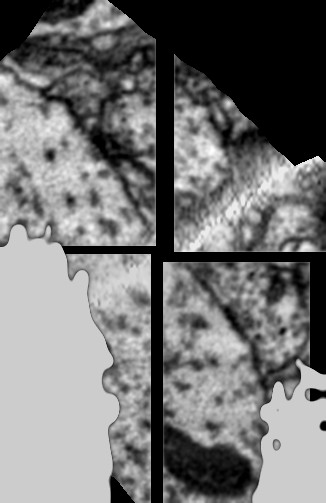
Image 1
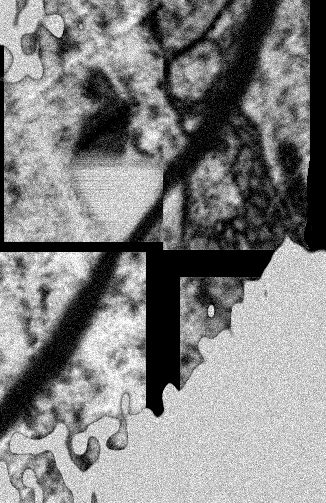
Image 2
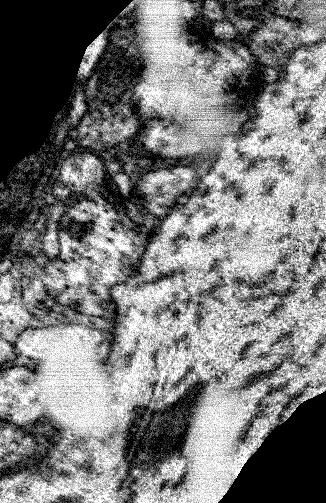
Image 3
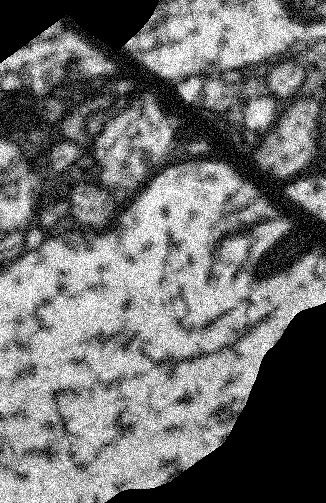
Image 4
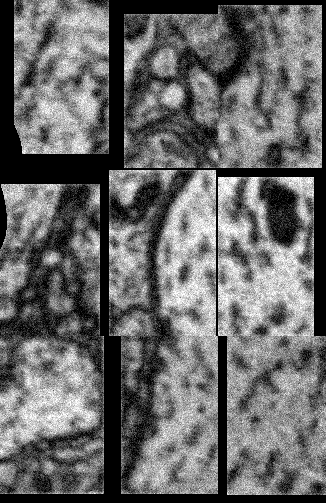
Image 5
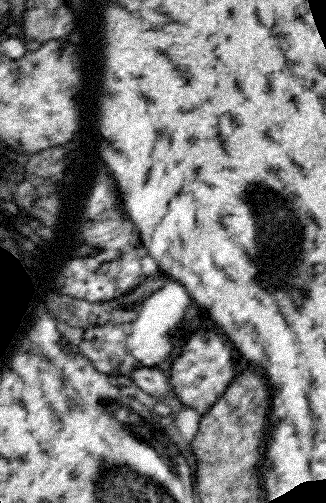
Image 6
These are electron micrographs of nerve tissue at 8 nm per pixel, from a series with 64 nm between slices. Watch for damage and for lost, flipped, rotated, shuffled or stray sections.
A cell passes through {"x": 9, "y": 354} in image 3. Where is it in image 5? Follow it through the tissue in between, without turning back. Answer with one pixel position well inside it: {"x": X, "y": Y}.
{"x": 165, "y": 65}

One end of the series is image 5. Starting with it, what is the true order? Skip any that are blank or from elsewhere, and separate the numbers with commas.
5, 4, 2, 6, 1, 3

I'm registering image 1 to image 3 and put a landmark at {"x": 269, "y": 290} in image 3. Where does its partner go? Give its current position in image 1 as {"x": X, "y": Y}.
{"x": 118, "y": 346}

